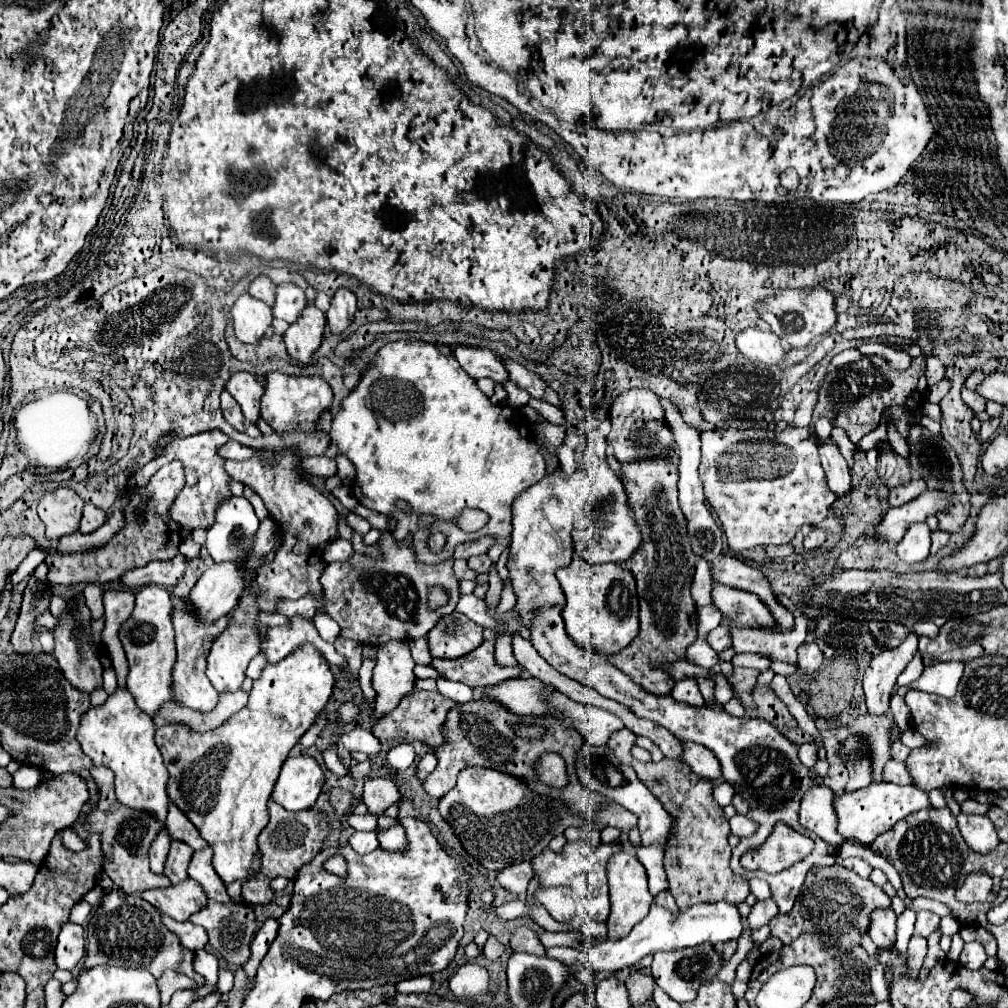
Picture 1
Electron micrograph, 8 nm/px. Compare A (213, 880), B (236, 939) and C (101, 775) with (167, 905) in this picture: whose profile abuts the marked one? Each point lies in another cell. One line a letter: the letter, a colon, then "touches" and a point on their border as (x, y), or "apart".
A: touches (199, 886)
B: touches (199, 911)
C: touches (155, 887)

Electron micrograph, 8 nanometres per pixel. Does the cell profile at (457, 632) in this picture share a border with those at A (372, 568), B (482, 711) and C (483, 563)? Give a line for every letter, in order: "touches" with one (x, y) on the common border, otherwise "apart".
A: touches (438, 620)
B: apart
C: apart

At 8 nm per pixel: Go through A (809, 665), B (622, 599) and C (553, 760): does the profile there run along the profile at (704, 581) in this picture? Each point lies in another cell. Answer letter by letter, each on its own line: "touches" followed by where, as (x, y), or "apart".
A: apart
B: apart
C: apart

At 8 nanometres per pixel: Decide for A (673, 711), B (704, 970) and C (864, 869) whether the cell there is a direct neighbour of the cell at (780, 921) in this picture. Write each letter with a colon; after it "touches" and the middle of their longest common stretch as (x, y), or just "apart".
A: touches (803, 883)
B: apart
C: touches (853, 871)

